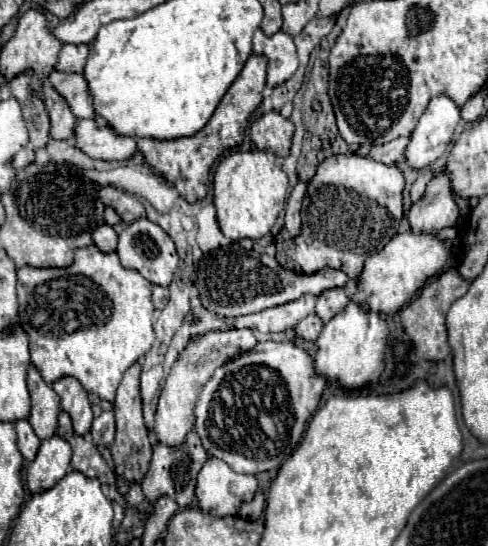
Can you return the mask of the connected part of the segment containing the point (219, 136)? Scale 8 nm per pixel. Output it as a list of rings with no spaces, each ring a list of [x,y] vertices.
[[[250,56],[244,64],[238,78],[232,82],[228,92],[224,94],[222,102],[218,104],[218,110],[210,118],[210,122],[194,136],[190,138],[176,138],[176,140],[150,140],[150,138],[138,138],[136,146],[138,152],[144,156],[144,162],[154,170],[158,178],[168,182],[178,190],[178,194],[190,202],[196,204],[206,198],[208,194],[208,180],[210,180],[210,168],[216,162],[216,158],[242,142],[248,120],[256,106],[262,102],[262,90],[266,86],[266,58],[264,56]]]

